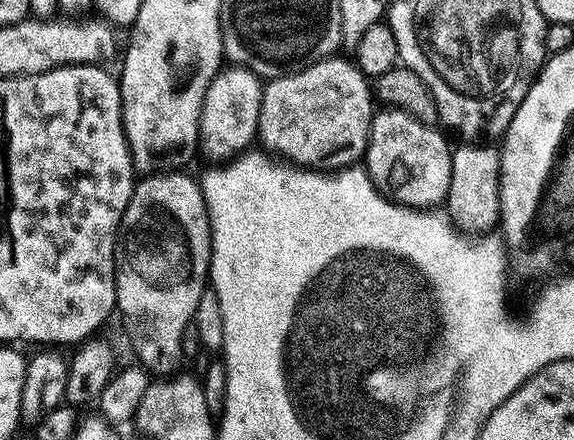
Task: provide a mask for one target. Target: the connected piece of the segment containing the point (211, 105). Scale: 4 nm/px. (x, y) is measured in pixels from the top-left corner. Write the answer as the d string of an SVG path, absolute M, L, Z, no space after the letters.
M224 67L216 74L206 91L206 99L202 103L200 112L200 140L198 149L201 154L212 160L212 163L224 163L237 155L243 154L249 148L251 141L257 140L258 115L260 114L260 100L264 94L261 78L243 67Z

